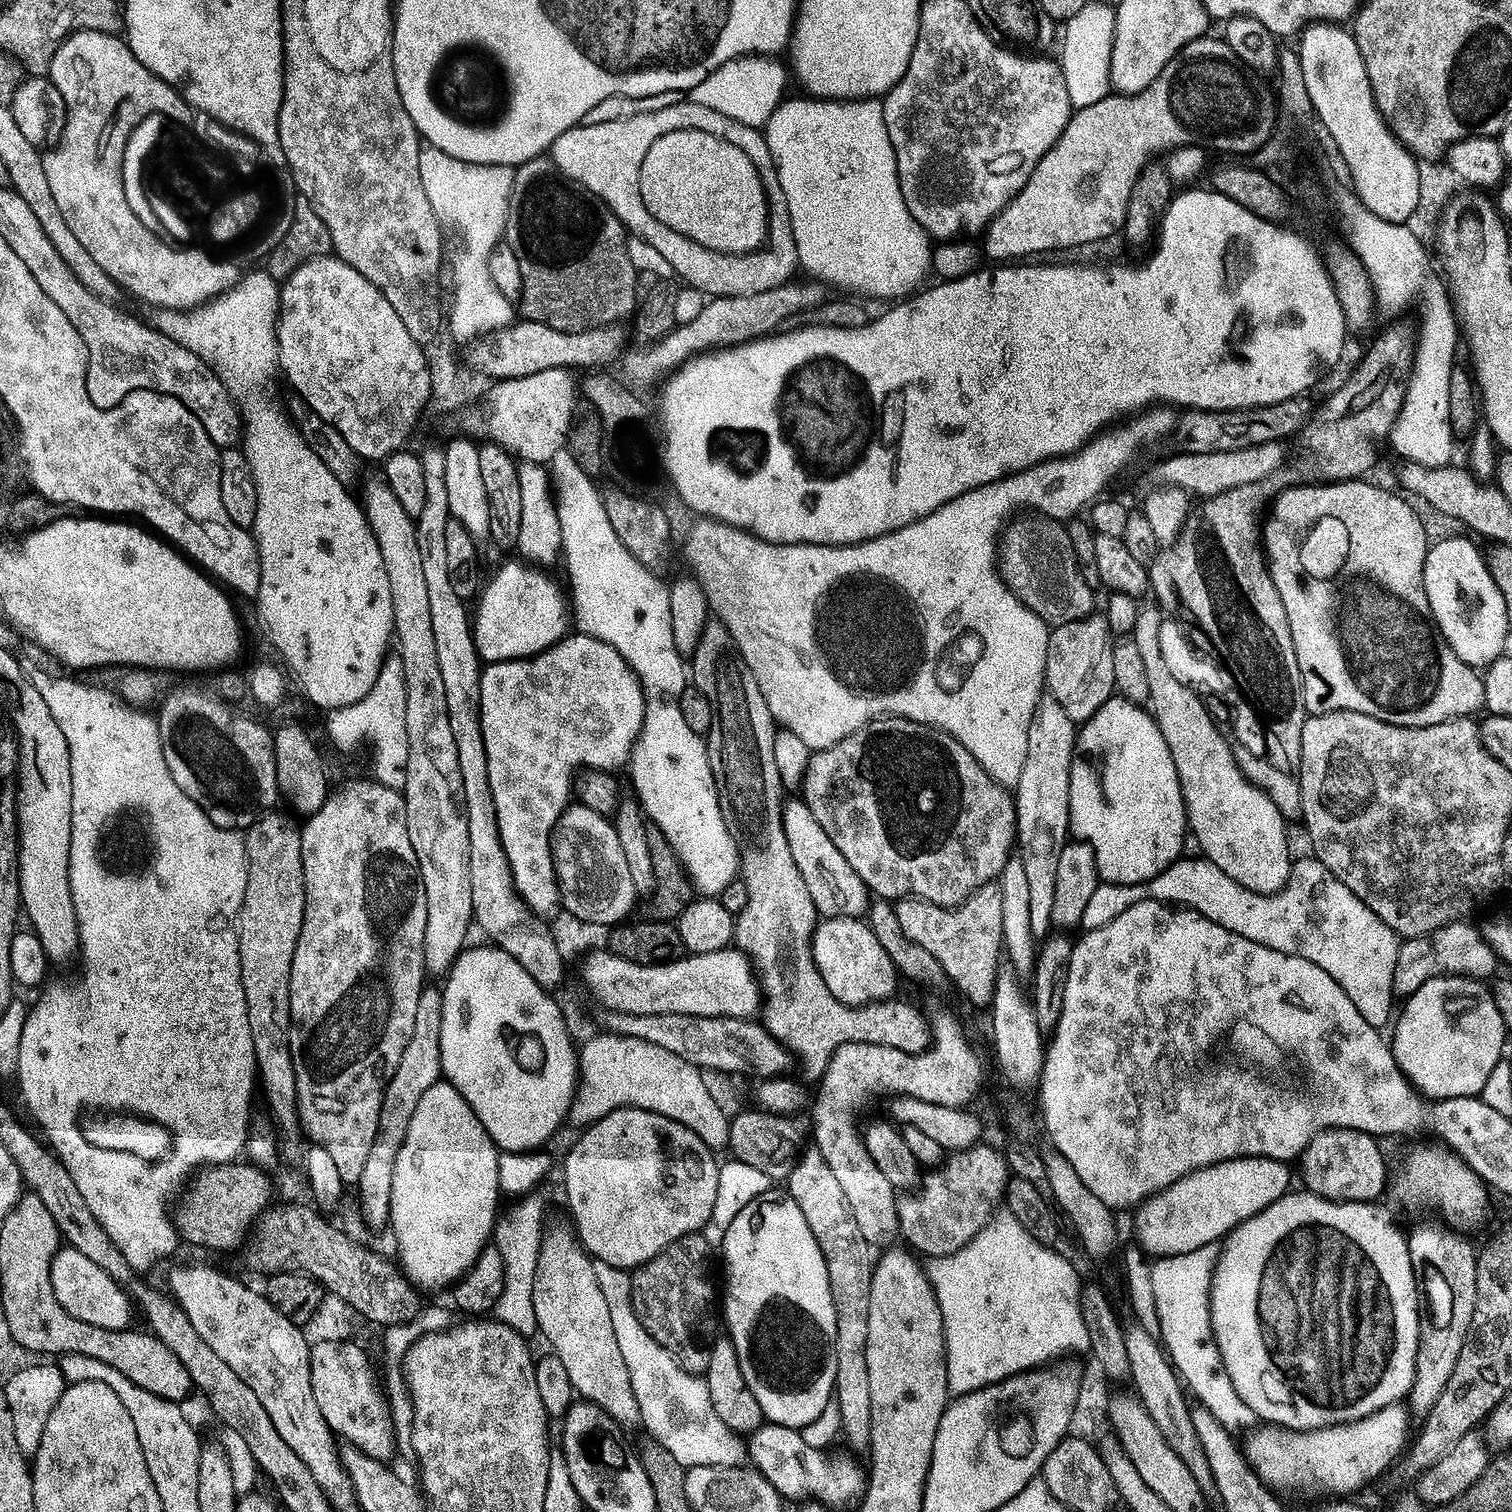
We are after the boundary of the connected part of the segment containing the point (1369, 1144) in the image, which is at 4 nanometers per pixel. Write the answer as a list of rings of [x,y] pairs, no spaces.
[[[1351,1126],[1328,1128],[1320,1132],[1308,1143],[1302,1157],[1304,1163],[1304,1180],[1307,1191],[1317,1196],[1326,1196],[1330,1200],[1341,1202],[1376,1202],[1381,1198],[1384,1187],[1388,1184],[1388,1164],[1384,1161],[1384,1152],[1380,1149],[1381,1141],[1369,1132],[1363,1132]]]

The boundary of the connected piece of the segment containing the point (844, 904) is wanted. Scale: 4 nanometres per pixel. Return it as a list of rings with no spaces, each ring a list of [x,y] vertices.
[[[790,798],[783,803],[783,828],[796,864],[802,868],[807,865],[806,861],[808,861],[816,866],[832,892],[832,898],[839,907],[837,909],[843,915],[861,917],[870,905],[870,892],[867,883],[859,873],[854,871],[848,859],[837,847],[835,839],[827,827],[819,820],[818,816],[817,818],[814,816],[810,808],[812,806],[805,799],[794,799],[798,798]]]

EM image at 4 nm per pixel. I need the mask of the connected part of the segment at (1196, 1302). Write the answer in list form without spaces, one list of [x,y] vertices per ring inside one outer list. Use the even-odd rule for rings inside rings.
[[[1208,1244],[1198,1250],[1190,1250],[1186,1254],[1161,1256],[1152,1264],[1154,1302],[1161,1324],[1159,1339],[1176,1374],[1186,1385],[1187,1391],[1200,1399],[1199,1403],[1208,1408],[1214,1418],[1218,1418],[1223,1428],[1251,1429],[1257,1423],[1258,1417],[1252,1413],[1250,1406],[1246,1406],[1246,1402],[1242,1402],[1238,1390],[1234,1390],[1234,1382],[1224,1369],[1220,1351],[1216,1349],[1212,1334],[1209,1296],[1212,1273],[1216,1268],[1220,1251],[1216,1244]]]

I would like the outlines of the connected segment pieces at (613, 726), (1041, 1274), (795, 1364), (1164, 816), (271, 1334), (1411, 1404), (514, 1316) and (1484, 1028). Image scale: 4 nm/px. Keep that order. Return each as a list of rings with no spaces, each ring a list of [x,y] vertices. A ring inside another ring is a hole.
[[[579,634],[580,636],[565,635],[563,640],[559,640],[557,644],[546,649],[545,652],[538,652],[534,656],[525,656],[522,660],[497,660],[488,662],[483,665],[480,673],[480,729],[484,732],[485,756],[488,757],[489,767],[498,774],[498,786],[504,792],[530,792],[532,800],[528,800],[528,796],[524,796],[526,800],[526,808],[532,814],[534,825],[539,831],[535,833],[535,847],[537,849],[549,847],[547,842],[548,834],[555,831],[559,823],[561,814],[556,805],[550,800],[546,800],[546,792],[566,792],[570,796],[574,792],[574,776],[580,768],[585,770],[595,770],[599,772],[616,772],[617,769],[629,763],[633,755],[635,746],[639,741],[639,736],[644,727],[644,718],[647,712],[646,690],[640,681],[636,671],[629,665],[620,652],[615,650],[606,642],[596,639],[587,634]]]
[[[1010,1210],[999,1211],[993,1217],[991,1223],[983,1228],[975,1238],[949,1255],[929,1257],[926,1262],[928,1280],[933,1284],[936,1296],[939,1299],[940,1308],[944,1314],[945,1340],[947,1342],[948,1354],[948,1387],[953,1393],[963,1394],[973,1392],[979,1388],[985,1388],[991,1384],[998,1384],[1008,1376],[1014,1376],[1017,1372],[1027,1372],[1046,1363],[1069,1348],[1080,1347],[1085,1349],[1088,1346],[1087,1327],[1084,1322],[1083,1310],[1083,1285],[1080,1284],[1080,1276],[1075,1266],[1062,1254],[1056,1252],[1056,1248],[1047,1245],[1036,1236],[1026,1224]]]
[[[783,1187],[776,1188],[773,1192],[768,1192],[768,1190],[761,1191],[760,1195],[753,1198],[748,1205],[743,1206],[741,1212],[737,1214],[732,1220],[732,1224],[726,1228],[723,1233],[724,1236],[724,1260],[728,1263],[728,1297],[725,1298],[724,1304],[722,1300],[722,1312],[728,1315],[728,1328],[732,1331],[732,1344],[736,1349],[734,1349],[734,1354],[738,1359],[738,1362],[744,1372],[745,1383],[748,1385],[749,1391],[752,1396],[755,1397],[758,1402],[760,1409],[764,1412],[765,1421],[781,1424],[787,1428],[795,1428],[797,1430],[803,1430],[808,1427],[810,1422],[814,1422],[819,1416],[824,1412],[829,1411],[830,1404],[828,1404],[828,1399],[831,1401],[833,1399],[836,1390],[836,1375],[838,1374],[838,1318],[839,1314],[836,1313],[836,1294],[832,1291],[832,1279],[828,1273],[828,1263],[824,1257],[824,1250],[820,1247],[820,1239],[816,1236],[816,1232],[812,1228],[812,1224],[808,1220],[808,1215],[804,1212],[800,1203],[797,1202],[792,1196],[792,1193],[785,1190]]]
[[[1115,694],[1110,699],[1103,701],[1095,709],[1092,716],[1089,716],[1082,724],[1077,735],[1076,763],[1072,766],[1070,808],[1068,832],[1071,837],[1078,838],[1093,847],[1097,858],[1097,870],[1101,877],[1109,884],[1142,884],[1152,880],[1155,876],[1165,872],[1172,864],[1181,859],[1184,848],[1184,835],[1189,835],[1188,810],[1185,807],[1184,790],[1180,785],[1180,774],[1176,769],[1177,757],[1174,753],[1170,740],[1164,737],[1162,729],[1156,725],[1156,720],[1148,712],[1143,712],[1141,706],[1135,699],[1125,699],[1120,694]]]
[[[184,1264],[181,1268],[174,1269],[168,1284],[172,1287],[170,1292],[176,1303],[184,1309],[194,1330],[206,1338],[210,1350],[214,1350],[214,1354],[218,1354],[218,1358],[222,1358],[222,1362],[226,1362],[226,1366],[230,1366],[230,1370],[234,1370],[234,1374],[238,1374],[238,1378],[242,1378],[242,1382],[246,1382],[246,1386],[258,1394],[258,1402],[266,1406],[266,1414],[270,1414],[274,1430],[278,1430],[278,1434],[282,1434],[282,1442],[286,1442],[286,1446],[290,1446],[290,1450],[294,1450],[294,1454],[306,1462],[310,1474],[314,1474],[317,1486],[328,1497],[333,1509],[340,1510],[348,1503],[352,1504],[352,1480],[344,1468],[338,1445],[332,1441],[334,1433],[324,1420],[318,1392],[312,1389],[314,1377],[311,1374],[310,1343],[304,1336],[301,1325],[296,1325],[296,1320],[291,1315],[284,1315],[259,1287],[251,1288],[238,1277],[231,1276],[228,1272],[219,1272],[208,1264]]]
[[[1420,1224],[1410,1232],[1410,1244],[1418,1253],[1418,1260],[1424,1263],[1422,1268],[1422,1284],[1428,1287],[1426,1292],[1426,1308],[1432,1311],[1432,1325],[1425,1327],[1420,1341],[1420,1352],[1416,1355],[1416,1377],[1412,1383],[1412,1391],[1406,1397],[1406,1404],[1413,1413],[1420,1418],[1427,1417],[1428,1411],[1438,1402],[1438,1394],[1446,1390],[1446,1382],[1450,1382],[1450,1374],[1454,1374],[1454,1366],[1460,1357],[1464,1340],[1468,1337],[1472,1327],[1472,1315],[1476,1305],[1476,1274],[1478,1271],[1478,1252],[1472,1249],[1472,1244],[1464,1236],[1459,1236],[1459,1231],[1440,1224]]]
[[[538,1192],[529,1193],[518,1204],[514,1205],[506,1216],[506,1222],[493,1233],[492,1244],[503,1258],[504,1288],[502,1294],[494,1301],[493,1317],[500,1323],[511,1326],[520,1335],[530,1338],[544,1327],[540,1314],[536,1312],[534,1302],[536,1294],[536,1280],[540,1252],[544,1248],[544,1241],[548,1230],[546,1226],[546,1210],[548,1204],[538,1195]]]
[[[1438,974],[1428,978],[1405,1002],[1404,1009],[1400,1012],[1400,1021],[1396,1024],[1396,1037],[1391,1037],[1390,1045],[1401,1069],[1415,1089],[1440,1088],[1440,1100],[1481,1095],[1487,1079],[1505,1055],[1504,1043],[1507,1042],[1510,1031],[1505,1013],[1496,1005],[1496,1000],[1486,985],[1488,984],[1466,975]]]

